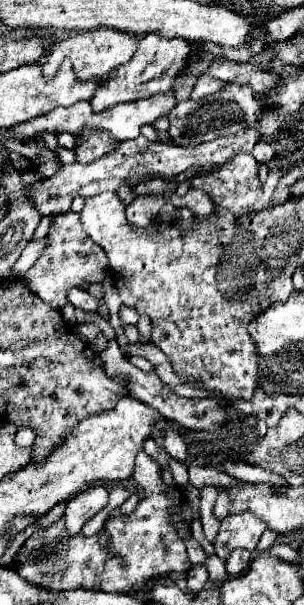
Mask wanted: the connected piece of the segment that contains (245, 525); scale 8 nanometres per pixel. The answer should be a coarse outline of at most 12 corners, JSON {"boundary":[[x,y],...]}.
{"boundary":[[250,513],[220,527],[216,555],[228,559],[234,549],[254,551],[266,529]]}

